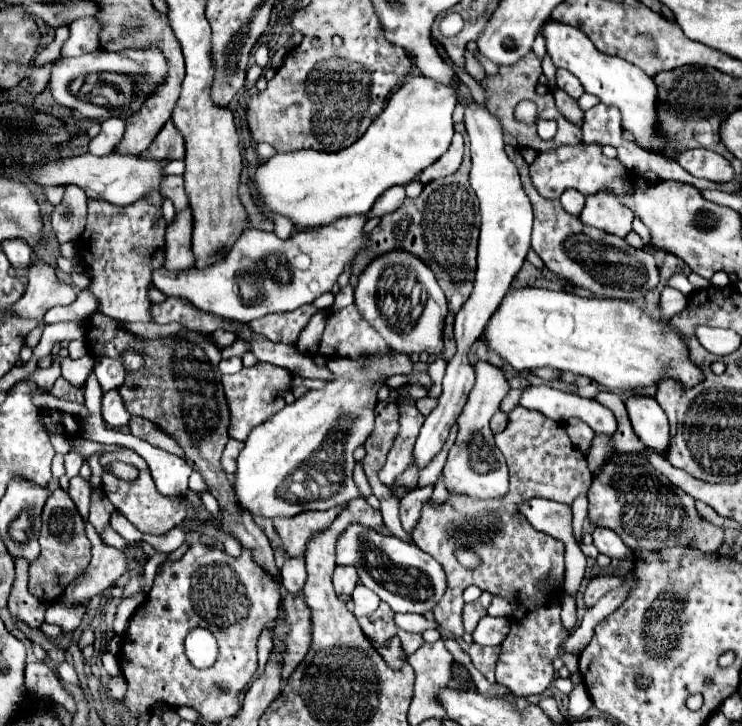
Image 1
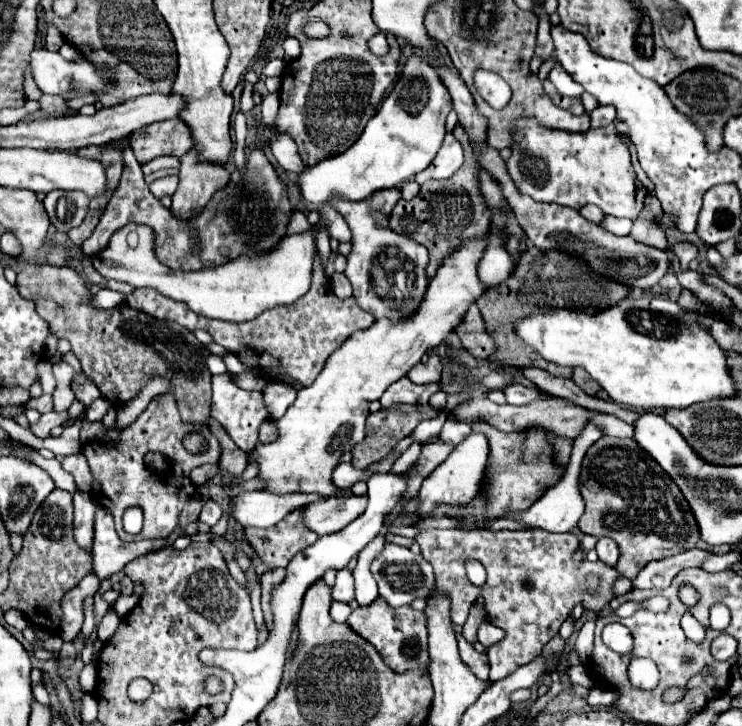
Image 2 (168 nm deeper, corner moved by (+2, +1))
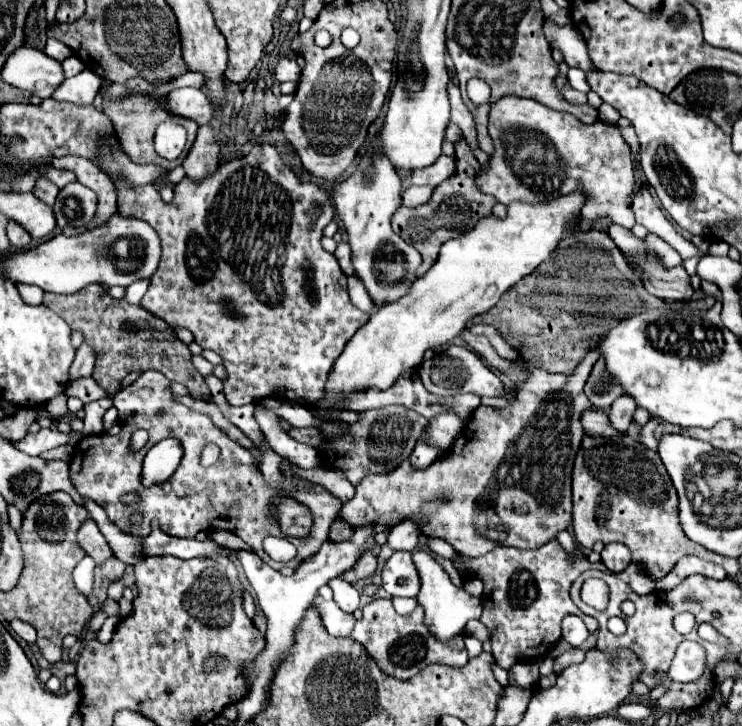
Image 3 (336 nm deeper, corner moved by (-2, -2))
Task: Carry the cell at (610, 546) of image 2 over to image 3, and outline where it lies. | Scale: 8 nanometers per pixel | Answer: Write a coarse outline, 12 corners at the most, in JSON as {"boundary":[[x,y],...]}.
{"boundary":[[622,543],[602,549],[602,563],[620,573],[630,565],[630,551]]}

